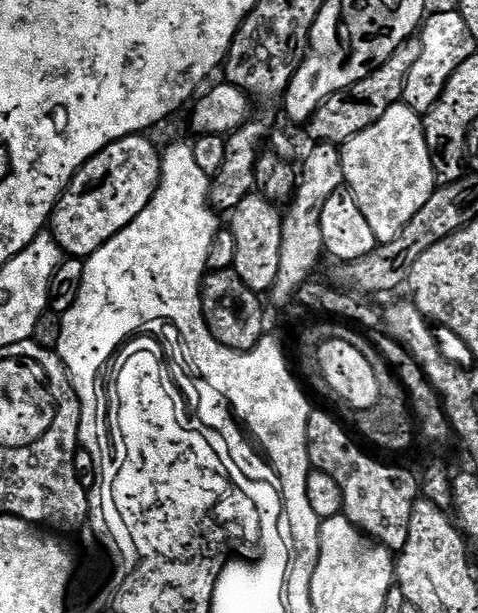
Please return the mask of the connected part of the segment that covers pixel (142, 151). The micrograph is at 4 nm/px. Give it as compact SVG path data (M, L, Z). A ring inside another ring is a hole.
M144 134L128 135L125 139L107 145L94 159L88 159L81 170L69 180L69 185L53 208L51 216L51 234L66 256L94 255L107 240L131 225L131 221L135 221L135 217L139 217L139 213L147 209L161 181L161 151L151 140L145 138L149 137Z

